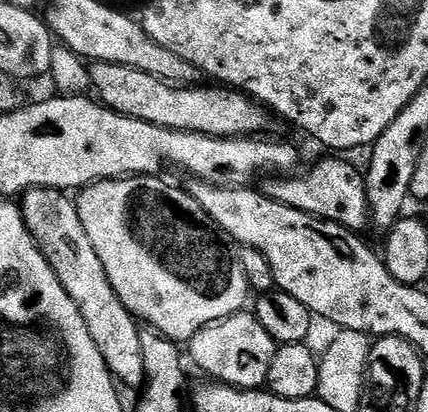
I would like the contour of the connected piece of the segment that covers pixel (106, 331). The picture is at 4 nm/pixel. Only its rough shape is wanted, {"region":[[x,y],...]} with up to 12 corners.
{"region":[[61,190],[20,209],[100,356],[141,387],[139,323],[120,304]]}

